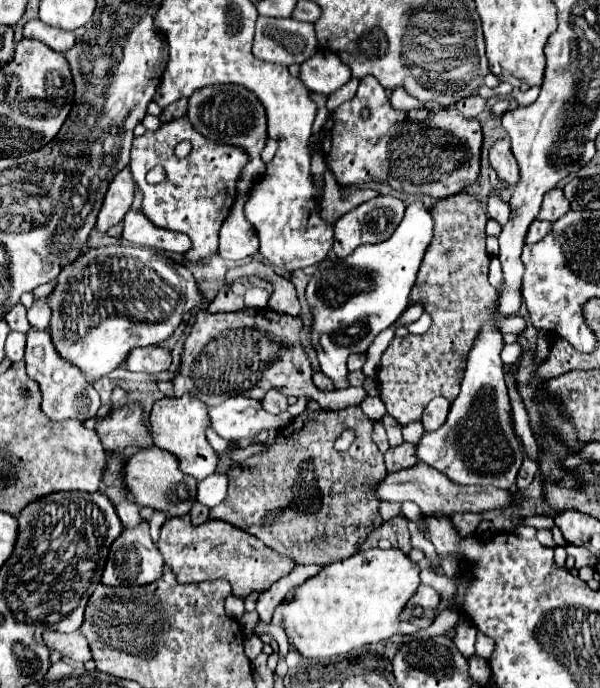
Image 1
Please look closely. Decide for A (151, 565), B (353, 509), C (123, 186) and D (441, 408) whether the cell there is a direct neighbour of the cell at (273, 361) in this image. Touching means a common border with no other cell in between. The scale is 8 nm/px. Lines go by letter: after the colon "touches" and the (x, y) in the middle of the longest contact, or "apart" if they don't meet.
A: apart
B: touches (341, 408)
C: apart
D: apart

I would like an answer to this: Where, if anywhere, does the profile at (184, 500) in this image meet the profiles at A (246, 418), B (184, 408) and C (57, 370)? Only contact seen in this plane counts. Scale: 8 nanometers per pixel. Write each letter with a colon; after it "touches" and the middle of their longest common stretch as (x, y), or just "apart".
A: apart
B: touches (178, 462)
C: apart

